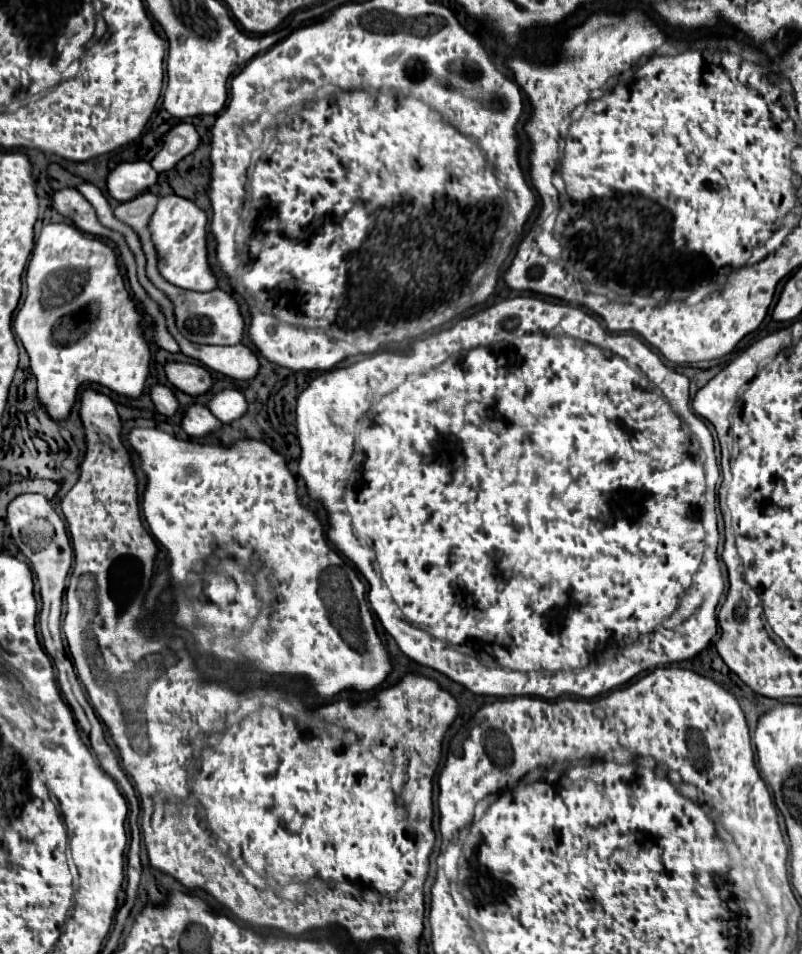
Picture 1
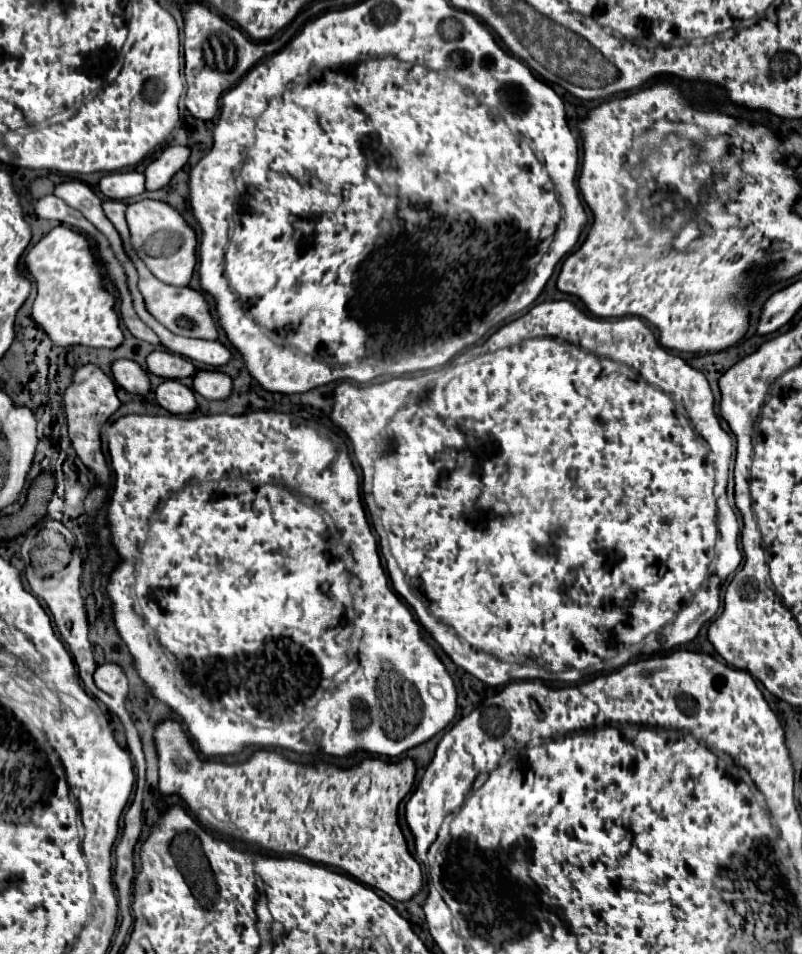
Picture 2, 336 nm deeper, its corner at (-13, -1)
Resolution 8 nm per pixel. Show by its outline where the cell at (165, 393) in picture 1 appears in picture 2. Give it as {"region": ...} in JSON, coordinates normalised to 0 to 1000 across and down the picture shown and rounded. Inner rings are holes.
{"region":[[[145,376],[140,381],[140,393],[150,406],[155,406],[160,412],[167,414],[182,414],[187,410],[187,399],[182,395],[182,389],[162,376]]]}

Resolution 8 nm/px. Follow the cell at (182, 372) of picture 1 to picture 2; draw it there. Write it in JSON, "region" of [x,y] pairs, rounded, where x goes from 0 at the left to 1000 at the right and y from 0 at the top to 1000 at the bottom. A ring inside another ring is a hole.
{"region":[[[190,368],[182,374],[182,385],[187,391],[204,397],[222,397],[222,395],[227,397],[242,391],[242,383],[237,378],[209,368]]]}

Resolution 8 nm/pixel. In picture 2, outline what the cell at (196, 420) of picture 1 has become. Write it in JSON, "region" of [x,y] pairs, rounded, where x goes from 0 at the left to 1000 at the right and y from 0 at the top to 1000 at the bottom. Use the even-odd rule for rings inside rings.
{"region":[[[207,397],[195,406],[195,420],[200,427],[204,427],[217,435],[239,433],[244,427],[242,412],[232,404],[217,397]]]}

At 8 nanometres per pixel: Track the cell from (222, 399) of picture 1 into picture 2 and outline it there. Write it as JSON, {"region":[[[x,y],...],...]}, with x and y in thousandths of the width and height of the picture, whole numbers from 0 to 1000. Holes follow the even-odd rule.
{"region":[[[252,387],[242,393],[242,410],[249,412],[257,418],[282,418],[287,416],[287,404],[289,397],[277,389],[262,389]]]}

